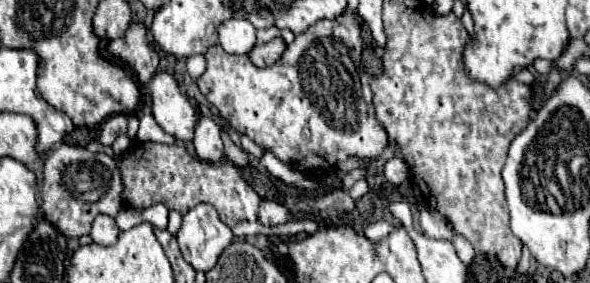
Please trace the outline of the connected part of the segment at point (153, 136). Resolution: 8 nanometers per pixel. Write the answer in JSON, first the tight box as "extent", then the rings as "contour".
{"extent":[137,113,175,145],"contour":[[[151,113],[143,115],[139,121],[139,131],[137,131],[137,139],[140,142],[167,143],[167,145],[175,145],[175,137],[167,135],[159,125],[157,125]]]}

